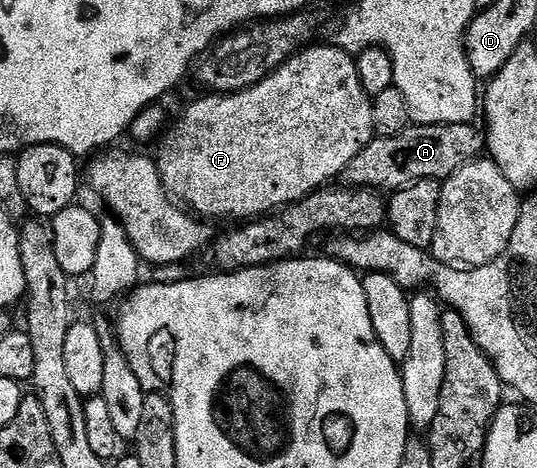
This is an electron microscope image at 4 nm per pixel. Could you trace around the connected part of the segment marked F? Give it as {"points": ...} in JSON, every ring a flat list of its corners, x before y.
{"points":[[329,43,320,44,294,53,272,75,251,88,243,88,241,92,206,94,203,100,183,110,174,128,170,126,162,132,156,144,158,173,167,193,179,205,185,206,193,215,211,221,235,216,238,219,235,221,246,222,277,213,286,205,327,187,333,176,341,177,352,158,375,139,372,98,364,86,360,86,355,57]]}

